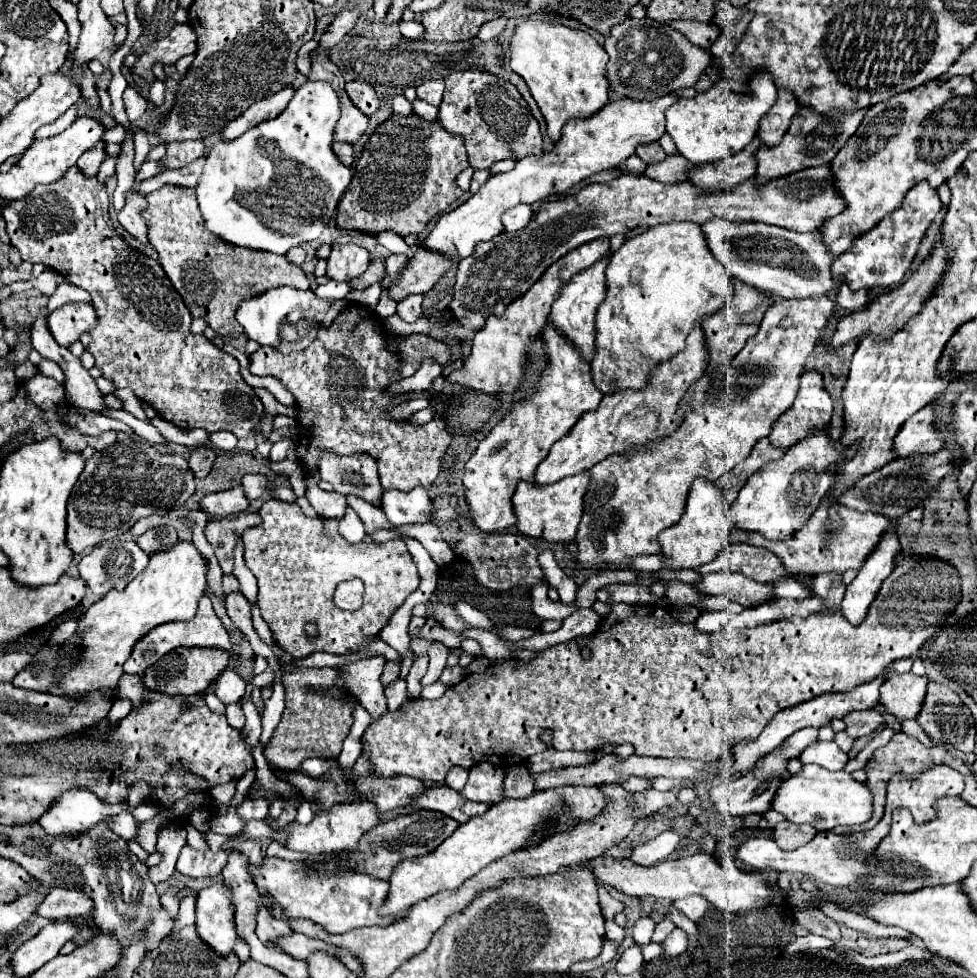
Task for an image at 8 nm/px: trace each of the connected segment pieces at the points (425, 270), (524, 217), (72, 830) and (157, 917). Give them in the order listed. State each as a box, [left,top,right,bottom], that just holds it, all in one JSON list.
[[388,249,458,303],[502,205,532,233],[40,789,127,837],[144,907,174,951]]

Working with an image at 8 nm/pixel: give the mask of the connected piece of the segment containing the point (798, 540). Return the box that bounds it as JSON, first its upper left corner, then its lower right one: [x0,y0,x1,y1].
[748,497,896,573]

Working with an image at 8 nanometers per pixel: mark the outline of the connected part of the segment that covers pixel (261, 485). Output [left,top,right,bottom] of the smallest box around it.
[240,475,270,503]

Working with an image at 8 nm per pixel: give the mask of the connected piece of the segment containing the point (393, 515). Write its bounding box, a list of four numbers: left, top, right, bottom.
[382,487,462,527]

